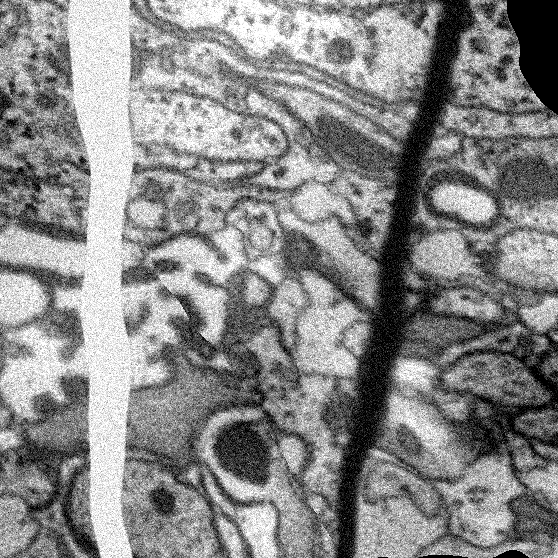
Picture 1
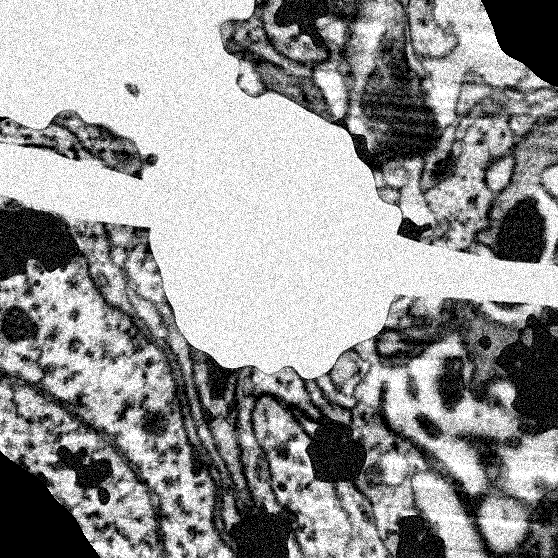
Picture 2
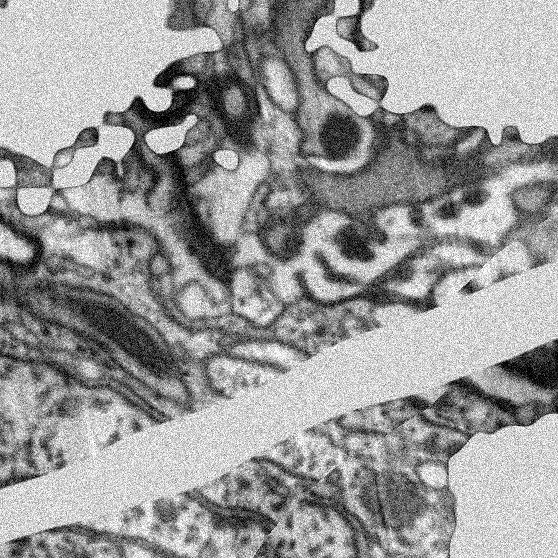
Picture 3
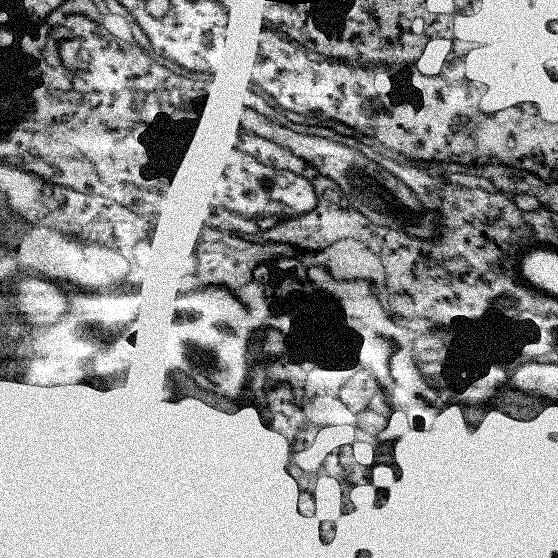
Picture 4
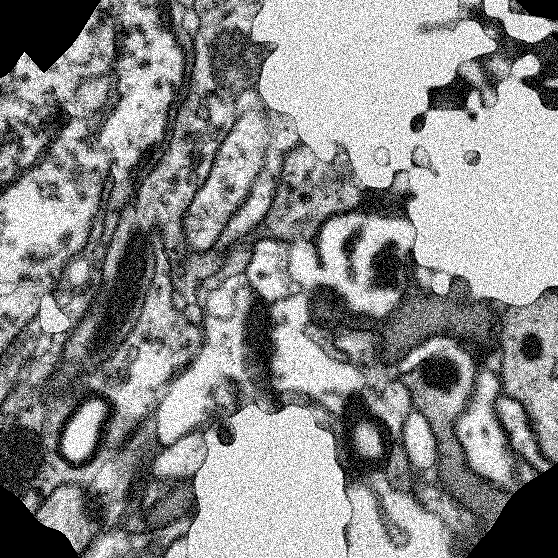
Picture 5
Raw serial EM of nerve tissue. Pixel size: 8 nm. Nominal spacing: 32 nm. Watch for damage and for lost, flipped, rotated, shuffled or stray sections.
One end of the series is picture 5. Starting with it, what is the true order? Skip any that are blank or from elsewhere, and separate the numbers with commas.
5, 3, 1, 2, 4

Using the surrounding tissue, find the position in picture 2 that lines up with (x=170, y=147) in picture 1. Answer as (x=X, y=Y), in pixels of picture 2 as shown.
(x=332, y=493)

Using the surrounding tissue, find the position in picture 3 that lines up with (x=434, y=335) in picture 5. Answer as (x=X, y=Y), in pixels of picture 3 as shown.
(x=355, y=172)

